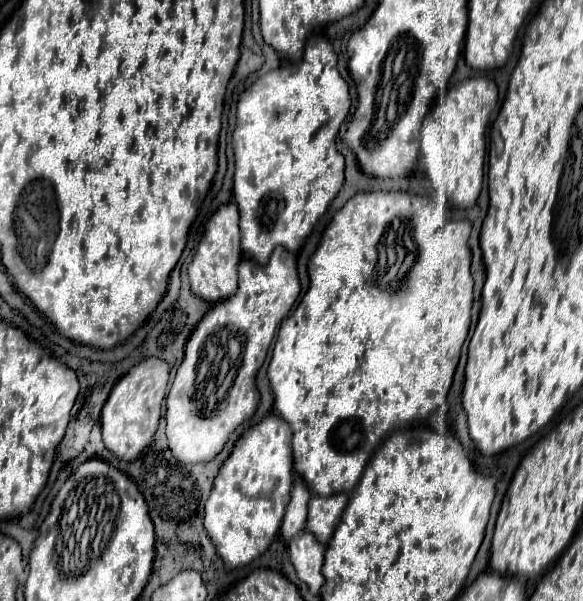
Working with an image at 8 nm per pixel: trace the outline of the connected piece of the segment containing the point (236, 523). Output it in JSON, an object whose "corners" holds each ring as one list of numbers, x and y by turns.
{"corners":[[267,414,261,424,253,426,247,430,239,442,235,444,231,456,225,460,221,466,215,486,211,490,209,500,205,502,205,530,209,538,215,544,217,554,223,558,225,566,239,568,261,556,269,544,273,542,275,534,279,532,285,506,289,504,289,494,291,494,291,484,293,484,293,456,291,456,291,426,283,422,277,414]]}

